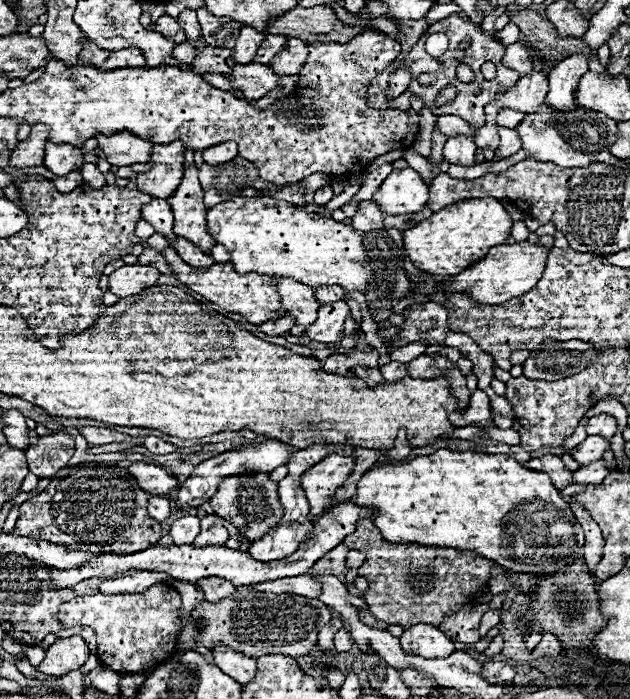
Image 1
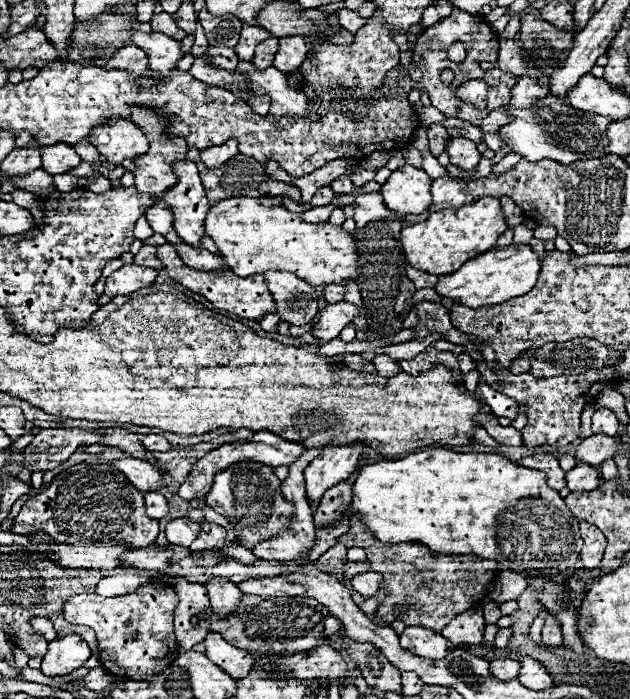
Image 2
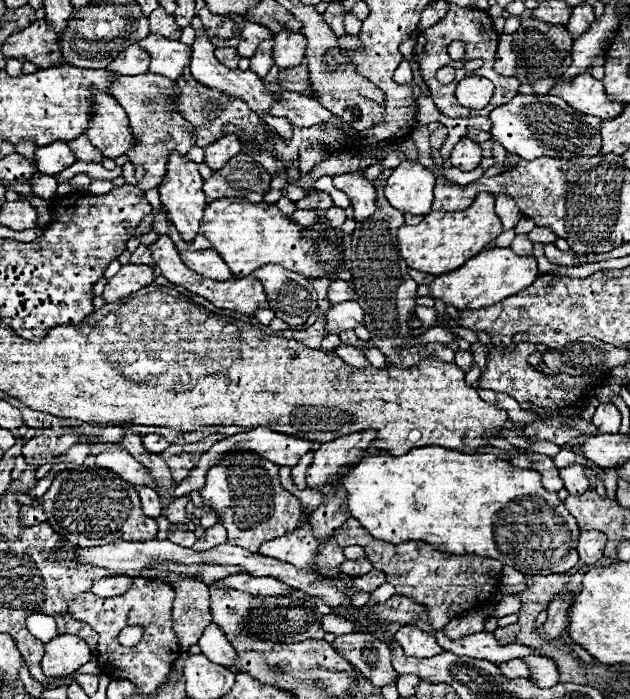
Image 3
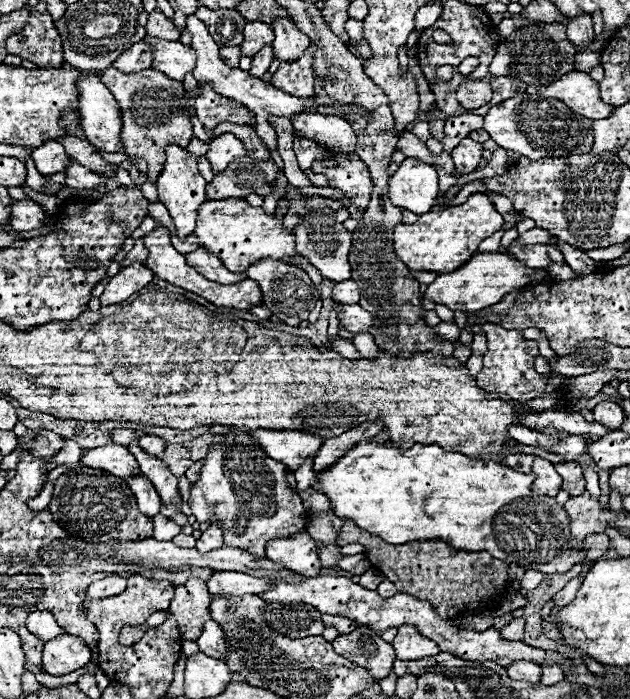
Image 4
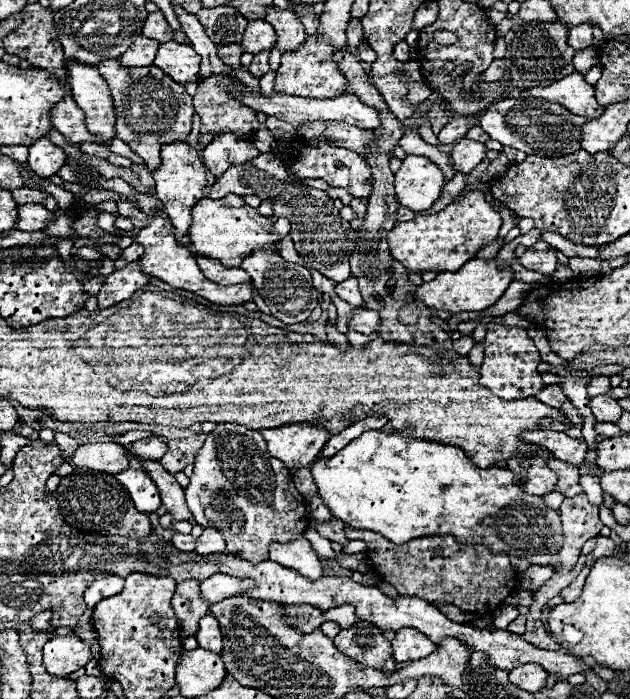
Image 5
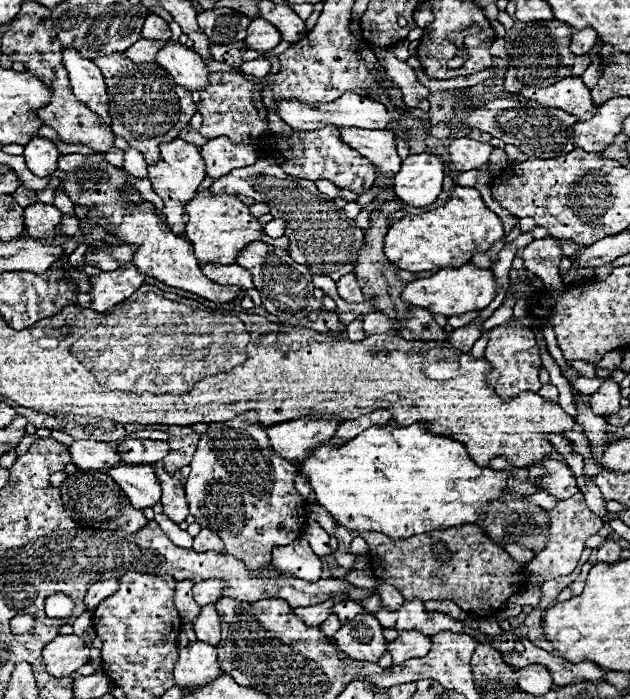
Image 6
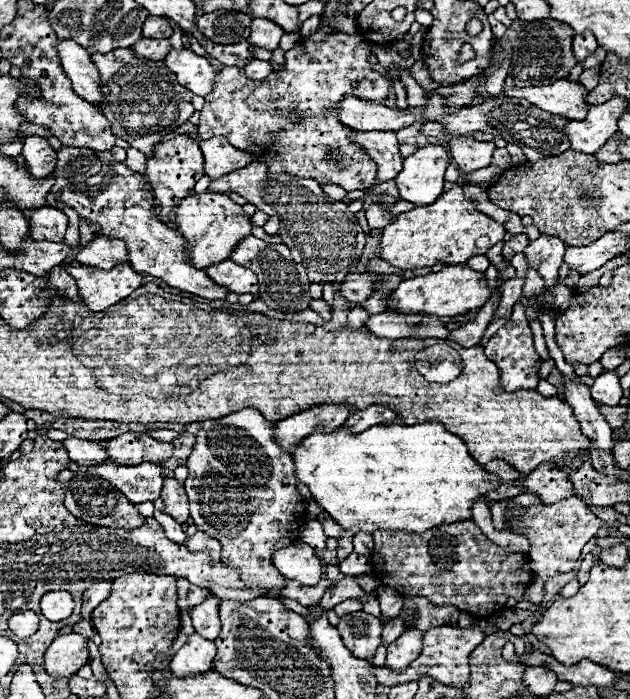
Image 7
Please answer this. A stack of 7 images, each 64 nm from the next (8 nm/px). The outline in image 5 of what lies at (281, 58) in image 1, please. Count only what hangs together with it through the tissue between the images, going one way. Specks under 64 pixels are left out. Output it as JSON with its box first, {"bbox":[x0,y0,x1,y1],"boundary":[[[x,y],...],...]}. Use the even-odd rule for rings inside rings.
{"bbox":[266,8,306,54],"boundary":[[[268,8],[266,22],[270,22],[276,30],[276,48],[280,48],[282,54],[300,50],[302,44],[306,42],[304,26],[296,18],[296,14],[292,14],[290,10]]]}

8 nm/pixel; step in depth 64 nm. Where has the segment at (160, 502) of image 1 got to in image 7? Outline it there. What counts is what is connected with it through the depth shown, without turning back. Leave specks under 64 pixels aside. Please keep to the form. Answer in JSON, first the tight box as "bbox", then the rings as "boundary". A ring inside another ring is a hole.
{"bbox":[88,462,162,504],"boundary":[[[142,462],[140,466],[118,466],[118,464],[100,464],[88,468],[90,474],[96,474],[112,482],[132,504],[154,502],[162,490],[162,470],[152,462]]]}

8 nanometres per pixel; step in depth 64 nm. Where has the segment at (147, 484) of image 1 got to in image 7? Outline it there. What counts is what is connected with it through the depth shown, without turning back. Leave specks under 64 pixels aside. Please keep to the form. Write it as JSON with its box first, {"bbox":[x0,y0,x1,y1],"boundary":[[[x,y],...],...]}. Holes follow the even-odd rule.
{"bbox":[64,438,110,468],"boundary":[[[68,438],[68,440],[64,440],[64,448],[68,450],[70,460],[76,462],[78,466],[84,466],[84,468],[100,466],[110,460],[110,456],[106,454],[106,448],[100,442]]]}

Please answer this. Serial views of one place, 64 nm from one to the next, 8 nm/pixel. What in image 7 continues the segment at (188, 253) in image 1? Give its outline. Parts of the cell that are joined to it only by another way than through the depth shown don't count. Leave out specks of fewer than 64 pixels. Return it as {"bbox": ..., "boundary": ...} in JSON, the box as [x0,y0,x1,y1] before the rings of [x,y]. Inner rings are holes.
{"bbox":[206,260,258,294],"boundary":[[[232,260],[218,262],[206,268],[206,274],[214,280],[220,282],[220,286],[228,286],[228,290],[238,292],[238,294],[258,294],[258,282],[256,274]]]}

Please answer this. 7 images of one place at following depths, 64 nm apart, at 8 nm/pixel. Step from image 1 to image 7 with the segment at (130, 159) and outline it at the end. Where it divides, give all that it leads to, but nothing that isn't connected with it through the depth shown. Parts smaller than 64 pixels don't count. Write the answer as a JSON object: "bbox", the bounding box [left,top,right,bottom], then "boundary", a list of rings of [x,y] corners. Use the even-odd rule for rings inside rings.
{"bbox":[58,40,102,108],"boundary":[[[60,40],[58,52],[60,52],[62,68],[66,76],[72,80],[74,92],[86,102],[90,102],[92,106],[100,108],[102,104],[100,74],[98,74],[98,68],[92,64],[90,54],[72,40]]]}

